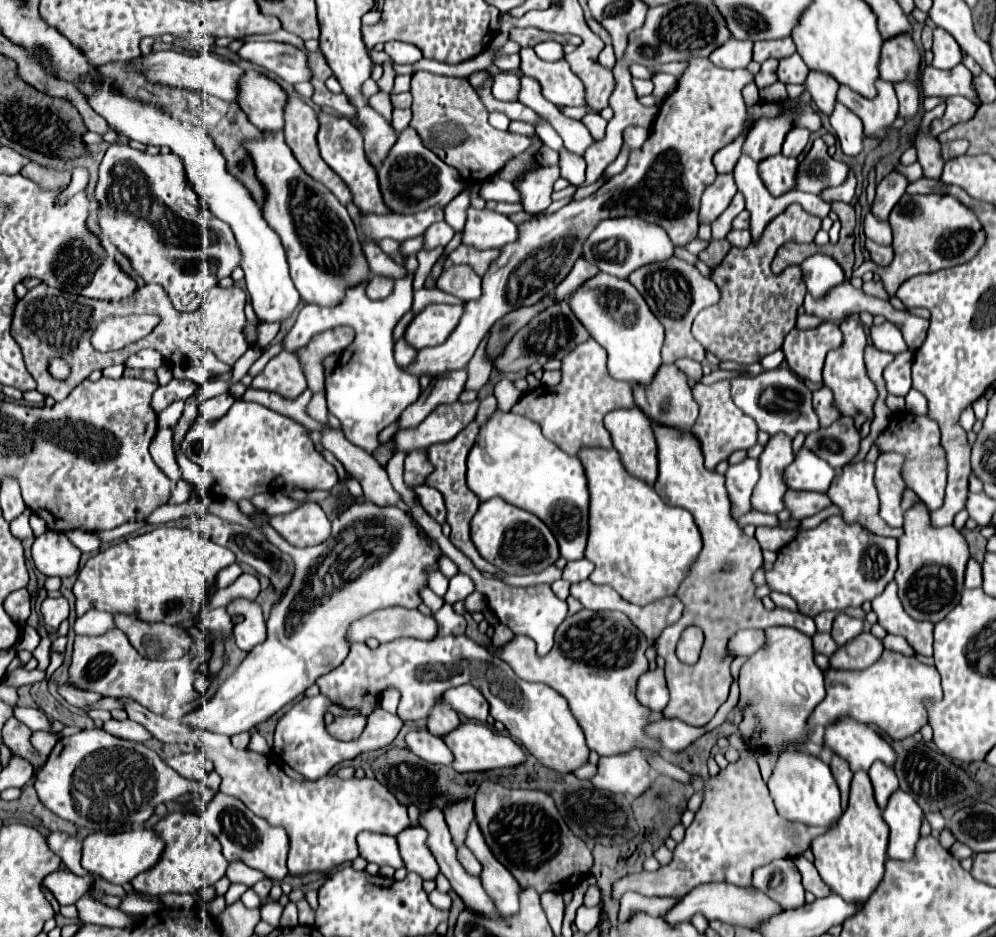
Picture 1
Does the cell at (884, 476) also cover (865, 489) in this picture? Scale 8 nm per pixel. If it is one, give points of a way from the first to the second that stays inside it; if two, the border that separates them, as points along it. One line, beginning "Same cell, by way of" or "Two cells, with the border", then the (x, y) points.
Two cells, with the border (874, 463), (874, 483), (875, 488), (877, 488), (878, 497), (880, 500), (881, 518), (889, 526), (902, 527)

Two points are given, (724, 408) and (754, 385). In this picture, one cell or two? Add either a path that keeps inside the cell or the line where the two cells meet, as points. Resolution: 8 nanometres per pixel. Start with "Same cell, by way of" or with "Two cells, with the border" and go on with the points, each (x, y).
Two cells, with the border (730, 381), (730, 393), (733, 402), (747, 416), (755, 420), (755, 424), (757, 424), (757, 428), (760, 431)

